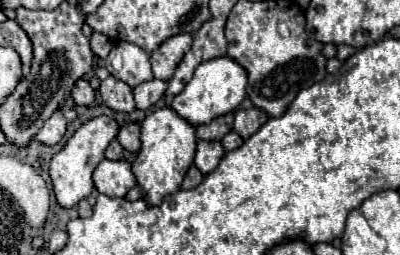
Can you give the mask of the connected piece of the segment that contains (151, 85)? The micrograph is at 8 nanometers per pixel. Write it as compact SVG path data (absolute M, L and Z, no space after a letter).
M154 78L154 80L148 80L148 82L144 82L144 84L138 84L138 86L134 88L136 108L138 108L138 110L150 108L152 104L156 104L156 102L164 96L166 88L168 88L168 84L166 84L164 80L156 80L156 78Z

